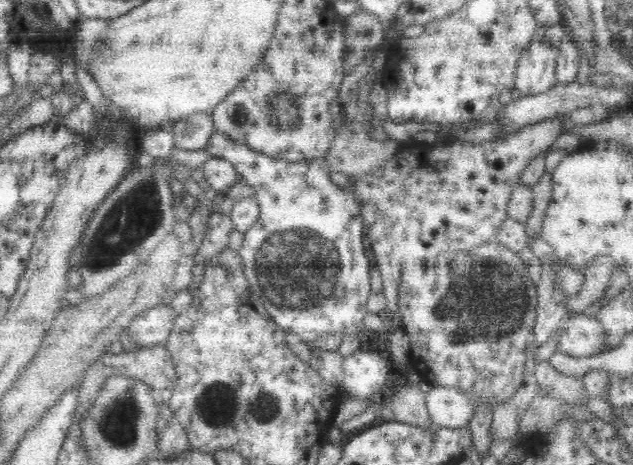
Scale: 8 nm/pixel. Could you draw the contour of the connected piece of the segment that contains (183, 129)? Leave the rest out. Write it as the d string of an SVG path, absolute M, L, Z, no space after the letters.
M208 112L190 114L172 124L175 146L186 150L206 148L215 127Z

